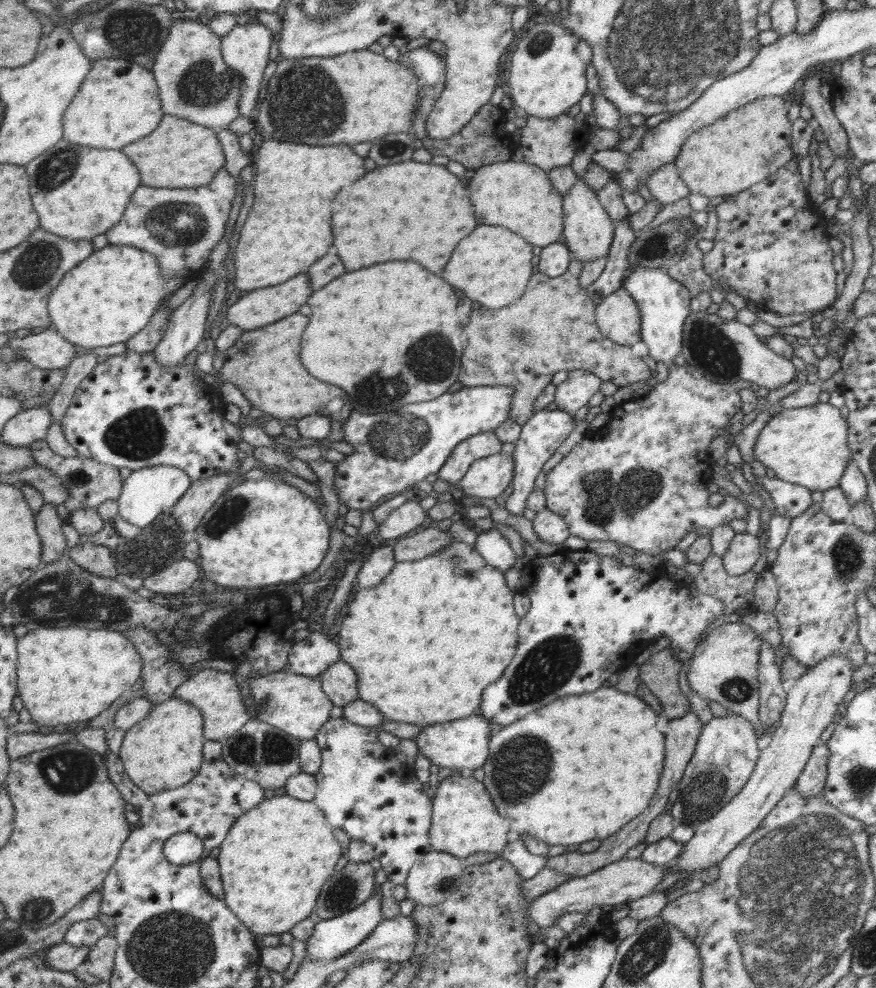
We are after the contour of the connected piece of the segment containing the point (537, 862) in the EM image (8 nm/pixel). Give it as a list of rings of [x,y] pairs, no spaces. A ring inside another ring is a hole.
[[[520,838],[511,839],[500,856],[502,859],[508,859],[508,862],[518,869],[518,873],[524,877],[524,880],[536,876],[538,872],[546,867],[549,858],[547,854],[534,855],[530,853]]]

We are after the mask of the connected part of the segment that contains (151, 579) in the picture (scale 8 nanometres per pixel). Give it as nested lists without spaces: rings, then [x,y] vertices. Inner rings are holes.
[[[182,557],[172,561],[172,564],[165,569],[143,579],[143,586],[153,593],[183,593],[194,584],[198,576],[200,576],[198,564]]]

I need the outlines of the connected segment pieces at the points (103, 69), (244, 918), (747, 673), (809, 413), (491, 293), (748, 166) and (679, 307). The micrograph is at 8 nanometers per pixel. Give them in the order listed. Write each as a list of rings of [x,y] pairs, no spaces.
[[[102,58],[92,61],[90,74],[84,78],[72,104],[68,104],[62,131],[66,140],[78,146],[90,144],[90,147],[120,150],[136,138],[154,132],[164,114],[151,69],[122,58]]]
[[[292,795],[265,798],[234,821],[219,846],[217,856],[222,874],[223,901],[252,933],[281,935],[292,930],[298,922],[312,917],[316,898],[343,853],[342,846],[332,834],[333,828],[316,803]]]
[[[719,622],[706,640],[698,643],[687,674],[690,687],[707,702],[714,700],[729,712],[742,715],[755,724],[759,717],[758,671],[762,644],[763,641],[756,635],[752,626]]]
[[[818,401],[816,405],[809,407],[782,409],[770,418],[761,430],[754,445],[754,458],[760,460],[765,468],[774,470],[776,477],[786,482],[805,486],[811,491],[824,491],[840,484],[844,470],[848,462],[852,460],[852,449],[848,445],[850,434],[847,418],[844,418],[838,407],[832,404]]]
[[[478,226],[468,238],[460,240],[442,278],[482,306],[502,308],[516,302],[534,275],[532,254],[534,245],[504,226]]]
[[[785,97],[756,98],[692,133],[675,159],[679,176],[691,193],[707,197],[735,195],[797,159],[792,148],[793,123],[788,119],[788,107]]]
[[[632,268],[624,280],[623,288],[632,295],[641,316],[641,340],[648,346],[650,364],[654,362],[670,365],[682,352],[683,326],[685,318],[691,313],[692,295],[686,286],[671,278],[665,269]]]

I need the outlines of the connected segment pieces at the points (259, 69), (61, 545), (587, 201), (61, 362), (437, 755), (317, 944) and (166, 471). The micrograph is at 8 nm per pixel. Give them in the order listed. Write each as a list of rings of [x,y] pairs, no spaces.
[[[248,22],[245,25],[237,24],[225,37],[221,37],[220,51],[222,51],[222,58],[244,81],[242,90],[240,90],[240,102],[238,102],[240,116],[253,119],[256,104],[265,87],[263,74],[270,60],[268,56],[270,56],[272,39],[272,31],[261,22]]]
[[[44,503],[36,513],[36,532],[42,541],[42,564],[52,563],[67,552],[66,537],[62,531],[62,523],[54,503]]]
[[[583,177],[577,178],[577,182],[563,196],[564,230],[562,238],[564,244],[572,251],[572,258],[580,259],[582,264],[595,260],[609,253],[616,224],[612,223],[606,210],[597,198],[590,186],[586,185]]]
[[[48,327],[40,333],[30,333],[24,338],[11,338],[8,341],[8,345],[14,350],[18,359],[26,359],[42,370],[66,368],[69,362],[72,362],[72,359],[76,357],[76,345],[68,342],[52,327]]]
[[[476,713],[455,721],[424,726],[414,741],[418,745],[419,752],[426,755],[431,763],[438,765],[439,768],[453,768],[469,772],[485,766],[488,754],[490,754],[488,744],[490,734],[492,734],[492,723],[493,721],[484,715]]]
[[[376,892],[375,895],[370,896],[360,906],[344,913],[336,918],[329,918],[328,920],[316,920],[314,932],[312,936],[306,940],[306,956],[310,959],[332,959],[340,955],[344,955],[346,951],[358,946],[363,940],[368,938],[368,935],[384,920],[382,917],[382,900],[383,896]]]
[[[150,466],[131,471],[130,476],[124,479],[120,496],[116,498],[119,515],[134,526],[146,528],[156,517],[172,514],[174,505],[186,494],[190,484],[191,478],[176,466]]]

